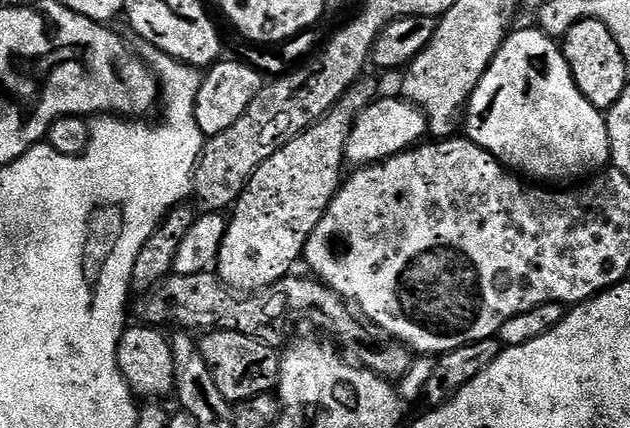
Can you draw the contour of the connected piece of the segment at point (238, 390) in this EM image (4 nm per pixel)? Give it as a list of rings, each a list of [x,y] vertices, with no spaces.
[[[206,332],[198,343],[210,374],[214,374],[214,382],[218,382],[218,390],[229,402],[267,396],[279,385],[281,353],[273,345],[237,332]]]

